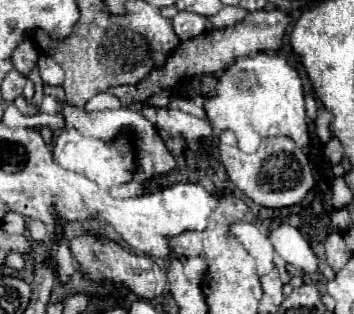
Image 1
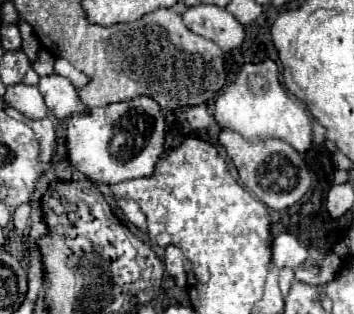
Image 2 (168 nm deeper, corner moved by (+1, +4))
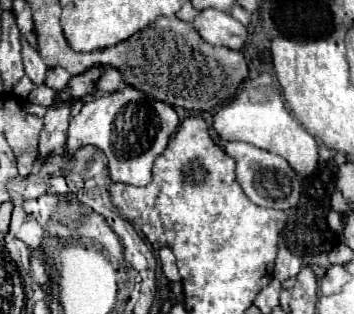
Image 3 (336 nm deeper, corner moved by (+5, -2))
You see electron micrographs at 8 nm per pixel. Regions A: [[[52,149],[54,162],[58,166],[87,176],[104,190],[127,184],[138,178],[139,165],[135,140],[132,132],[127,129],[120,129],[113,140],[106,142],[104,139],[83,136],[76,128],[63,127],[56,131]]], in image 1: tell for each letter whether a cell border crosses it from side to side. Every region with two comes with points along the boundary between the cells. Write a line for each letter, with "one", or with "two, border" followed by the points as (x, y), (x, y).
A: one

